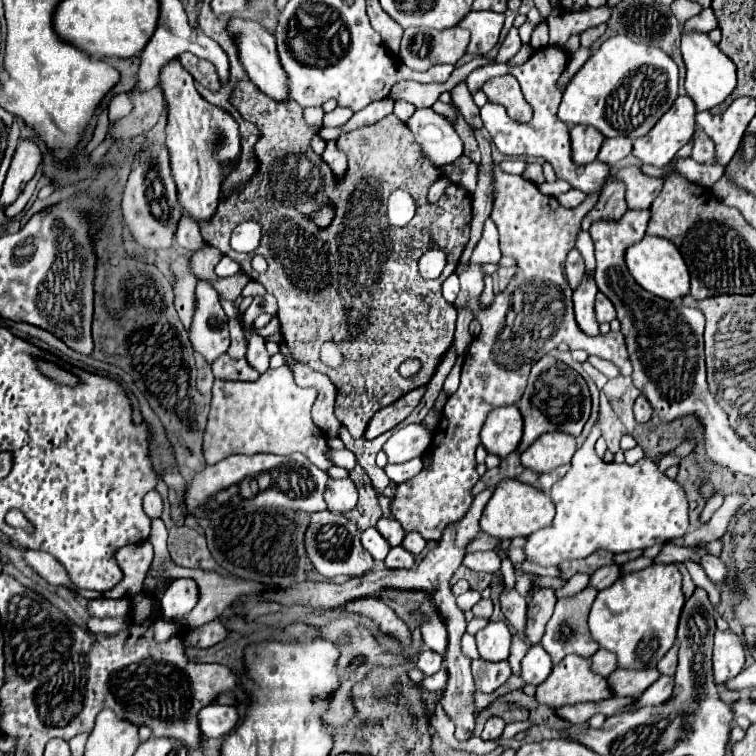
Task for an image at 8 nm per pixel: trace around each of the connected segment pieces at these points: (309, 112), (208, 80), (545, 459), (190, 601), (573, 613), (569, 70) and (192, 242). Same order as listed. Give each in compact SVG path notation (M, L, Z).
M312 106L312 108L304 110L306 124L310 124L312 128L318 128L318 130L322 130L322 116L324 116L324 110L320 106Z
M182 54L180 58L180 64L182 64L182 68L184 70L188 70L190 74L192 74L192 78L198 82L198 84L202 84L204 88L208 88L208 90L212 90L212 92L216 92L218 88L220 88L220 80L218 80L218 74L216 74L216 68L208 62L208 60L202 60L202 58L198 58L198 56L194 56L194 54Z
M546 432L520 454L520 460L526 468L544 474L558 466L568 464L574 452L576 452L574 436L564 432Z
M190 578L174 580L162 596L162 616L172 620L174 616L188 614L198 602L198 586Z
M588 586L582 592L578 592L570 598L560 598L556 602L554 614L548 620L546 634L542 636L542 642L540 642L544 646L544 650L550 654L554 664L558 664L568 654L578 654L578 656L584 656L584 658L592 658L592 654L600 648L594 640L590 640L592 636L590 636L590 630L588 630L588 612L590 612L590 606L592 606L596 594L598 594L598 590Z
M580 46L579 49L571 55L566 70L558 80L558 85L561 87L566 86L568 81L578 72L590 56L590 49Z
M186 212L182 214L182 218L178 222L178 228L174 232L174 240L188 252L196 252L204 246L204 240L198 230L198 222L194 218L190 218Z

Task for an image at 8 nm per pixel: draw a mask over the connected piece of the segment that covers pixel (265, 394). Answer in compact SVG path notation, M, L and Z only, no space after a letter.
M290 368L266 370L256 382L232 382L214 380L212 386L212 408L204 430L202 454L206 464L216 464L232 454L294 454L300 452L322 470L330 468L332 462L326 458L324 432L312 422L310 408L318 392L314 388L300 388L294 382Z

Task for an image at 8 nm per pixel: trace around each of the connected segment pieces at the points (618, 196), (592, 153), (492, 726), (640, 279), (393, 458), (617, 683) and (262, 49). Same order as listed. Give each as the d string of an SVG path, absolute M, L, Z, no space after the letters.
M608 182L600 194L598 204L590 210L586 220L582 222L582 230L590 230L590 226L598 220L618 220L626 212L626 200L624 200L624 188L618 182Z
M572 126L570 138L572 138L572 158L576 160L576 164L594 162L604 142L604 136L590 126Z
M494 716L494 718L490 718L490 720L486 722L486 726L484 726L480 738L482 738L482 740L498 740L498 738L502 736L504 726L506 726L504 720L498 720L498 718Z
M644 236L638 244L630 246L630 250L626 250L626 266L632 274L632 278L650 294L664 298L664 300L676 300L682 298L690 292L690 274L688 274L688 266L682 258L682 254L678 252L678 248L660 236Z
M408 424L404 428L398 428L388 438L384 452L388 456L388 462L408 462L412 458L420 458L428 450L430 440L432 434L422 424Z
M618 668L608 676L608 684L614 696L634 698L634 696L640 696L658 678L660 678L660 672L656 668L642 668L642 670Z
M230 18L226 24L226 30L238 48L240 64L244 66L250 80L254 80L254 84L258 84L258 88L262 88L262 92L266 92L270 98L286 100L288 98L286 96L286 72L282 72L282 66L278 64L278 52L274 48L274 36L270 32L266 32L258 22L242 20L242 18Z

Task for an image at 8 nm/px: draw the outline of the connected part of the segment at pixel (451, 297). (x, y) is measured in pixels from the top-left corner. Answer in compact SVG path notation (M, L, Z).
M452 274L452 276L444 282L442 290L444 290L444 298L446 298L446 302L454 304L454 300L456 300L456 296L458 296L458 290L460 290L460 286L458 286L458 276Z

